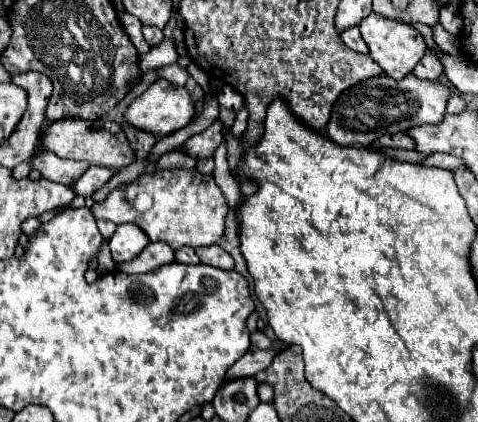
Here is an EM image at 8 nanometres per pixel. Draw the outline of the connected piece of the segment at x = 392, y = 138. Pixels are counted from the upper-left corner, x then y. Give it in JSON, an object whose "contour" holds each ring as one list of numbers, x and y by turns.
{"contour":[[395,133,395,135,383,135,379,139,381,145,385,147,393,147,393,149,415,149,413,139,407,133]]}

